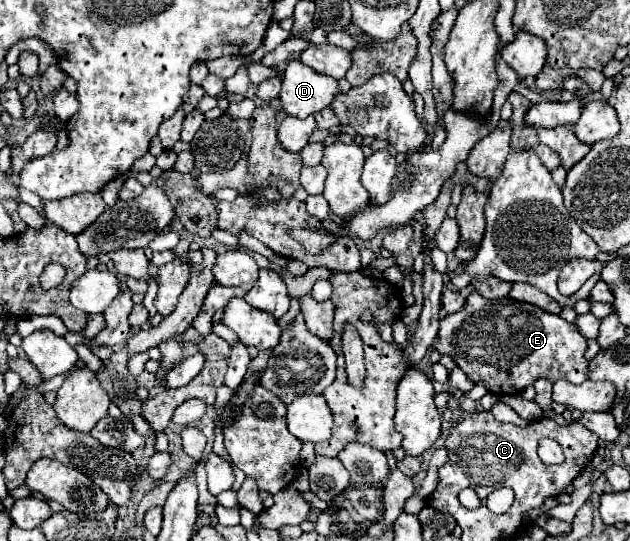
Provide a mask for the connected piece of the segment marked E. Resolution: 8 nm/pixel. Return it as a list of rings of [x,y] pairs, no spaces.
[[[471,292],[467,296],[465,306],[459,312],[447,314],[441,320],[437,350],[441,354],[449,354],[473,384],[481,384],[491,394],[499,396],[517,394],[527,386],[531,386],[537,378],[549,378],[551,382],[565,378],[573,384],[579,384],[587,380],[587,370],[589,370],[589,360],[585,358],[587,338],[575,328],[575,324],[563,320],[559,314],[547,314],[539,308],[523,310],[521,304],[515,304],[509,298],[487,300],[479,292]]]

